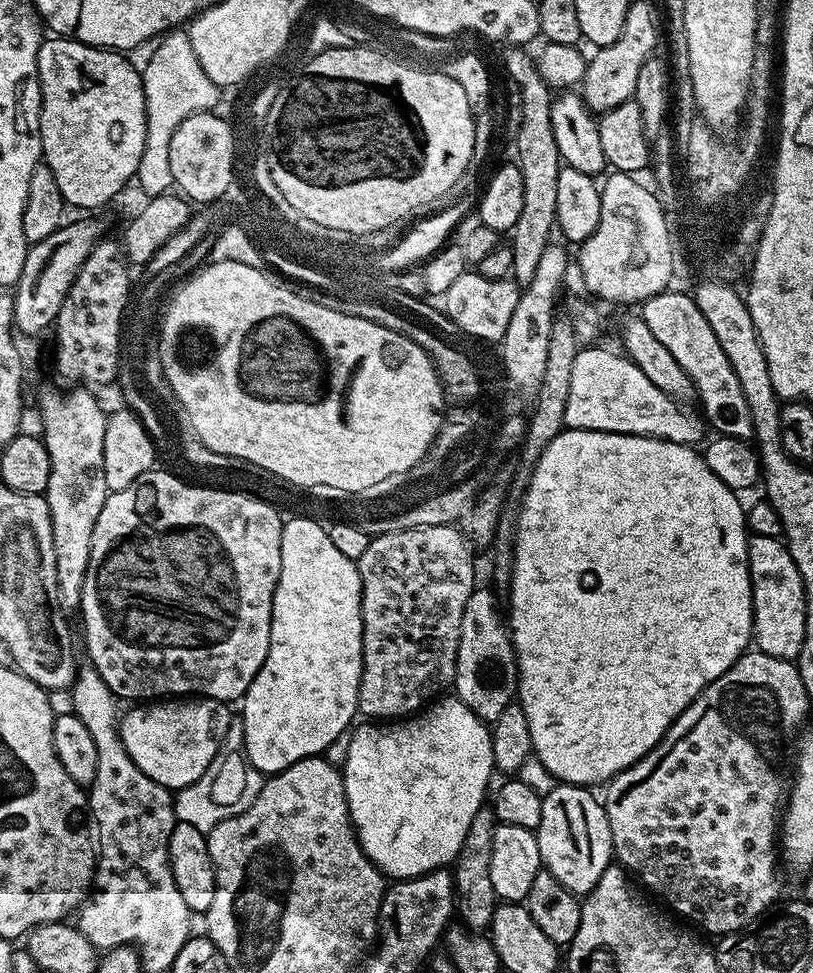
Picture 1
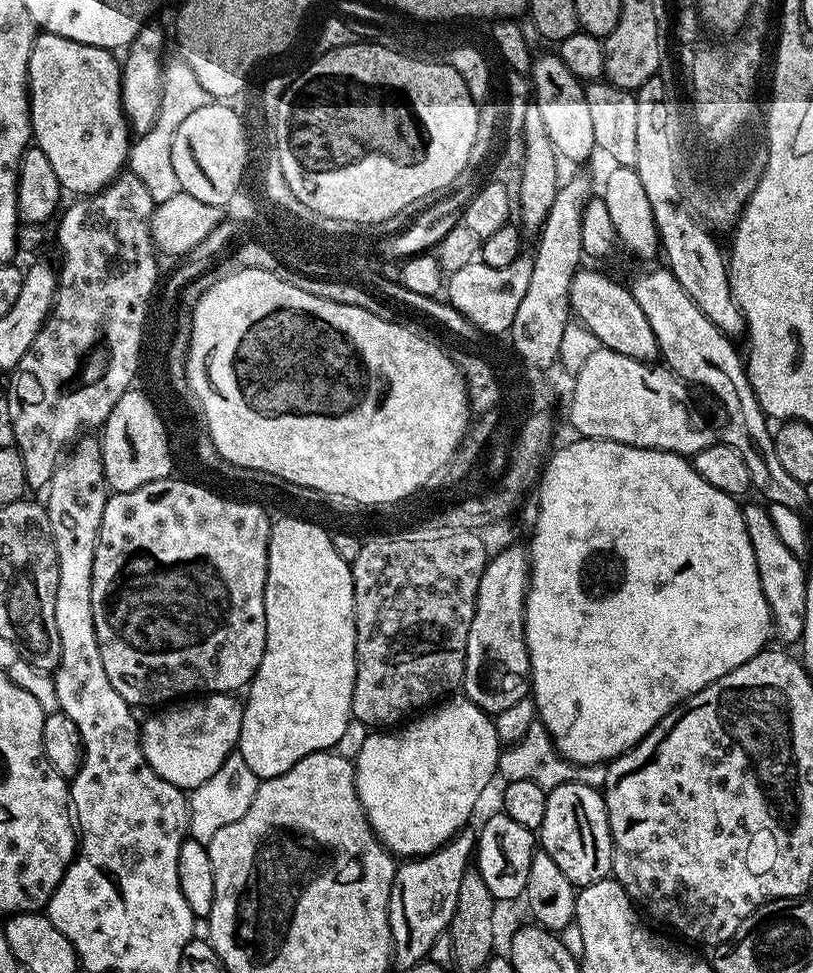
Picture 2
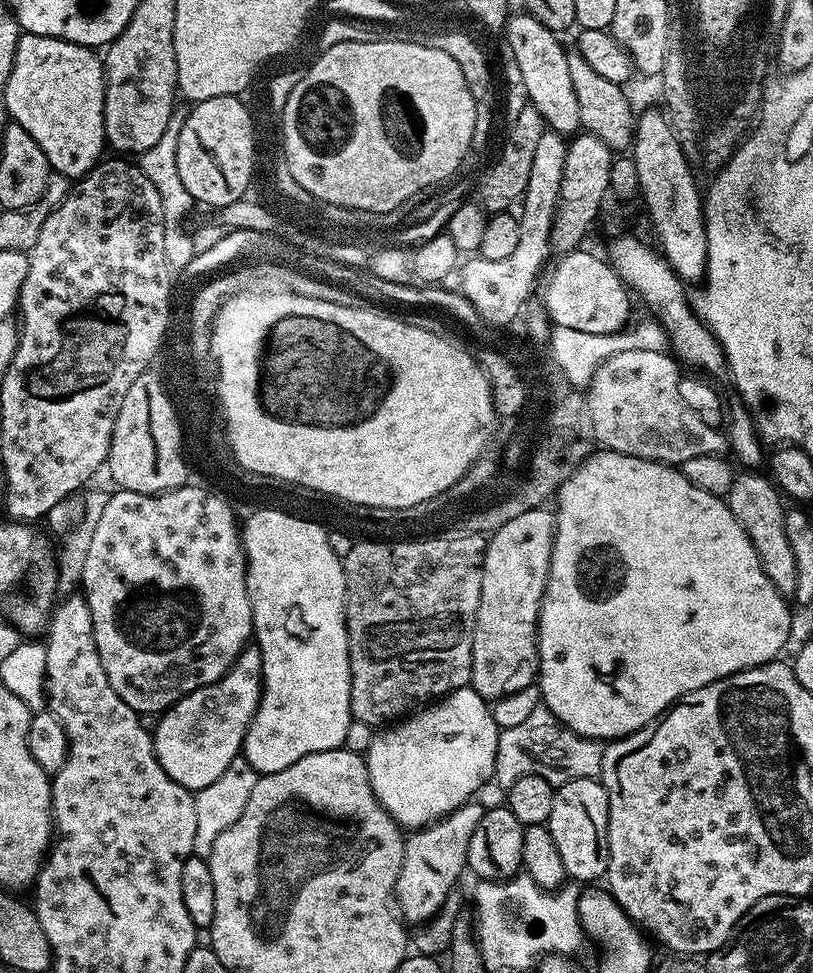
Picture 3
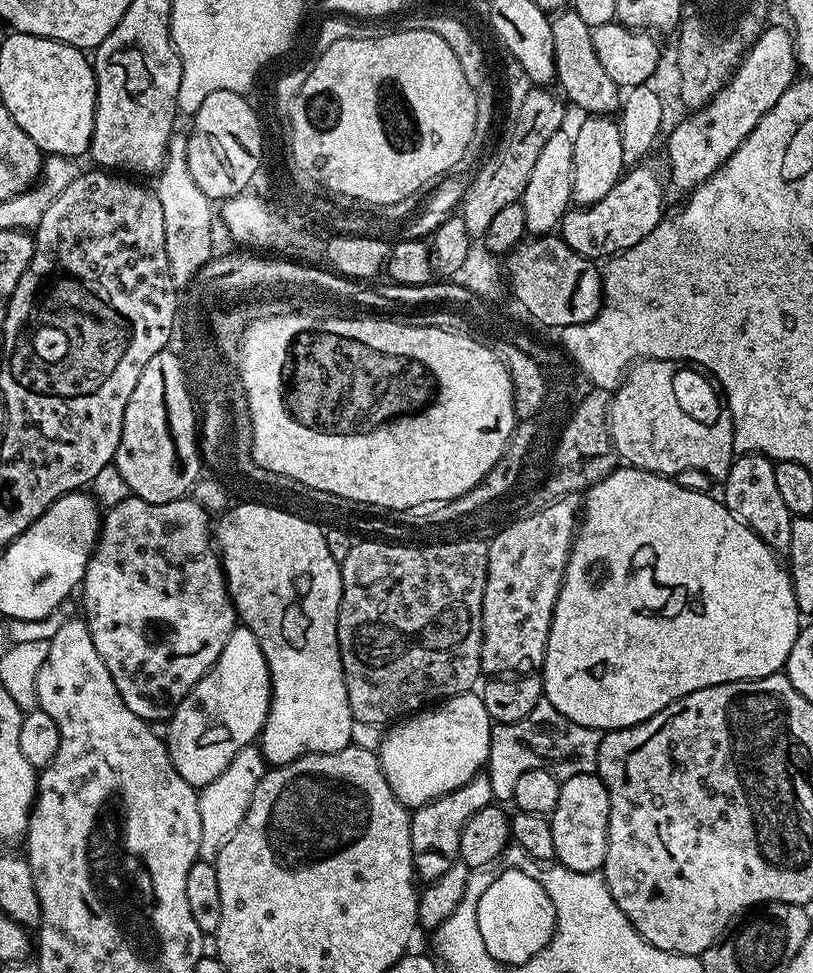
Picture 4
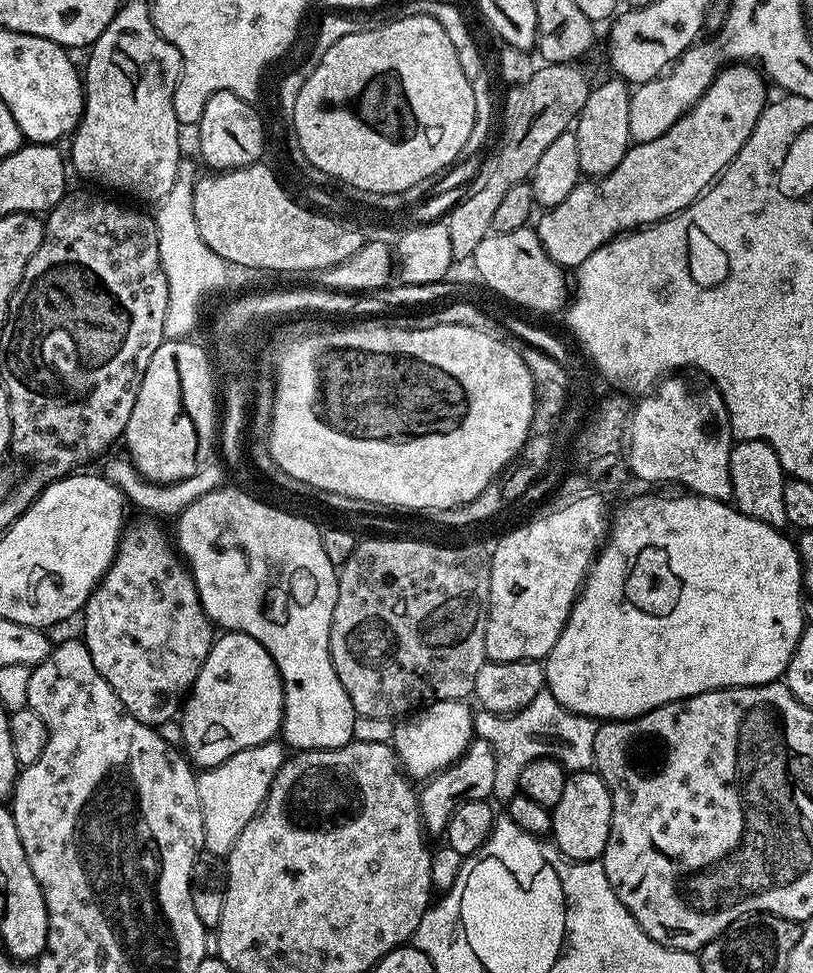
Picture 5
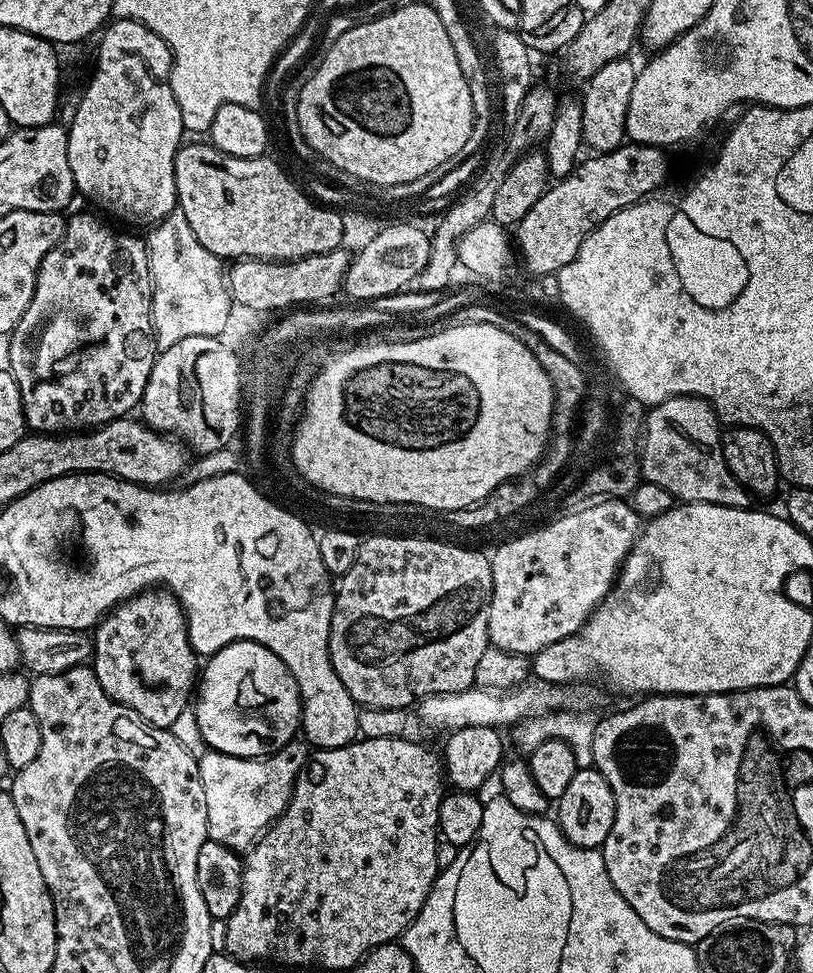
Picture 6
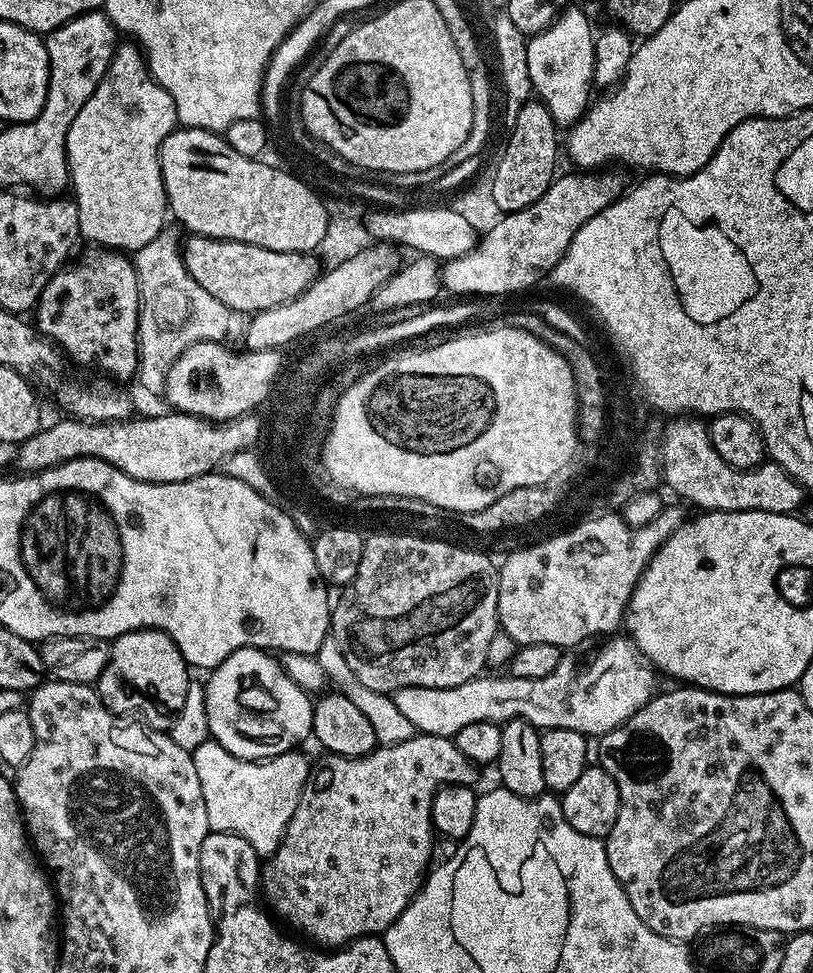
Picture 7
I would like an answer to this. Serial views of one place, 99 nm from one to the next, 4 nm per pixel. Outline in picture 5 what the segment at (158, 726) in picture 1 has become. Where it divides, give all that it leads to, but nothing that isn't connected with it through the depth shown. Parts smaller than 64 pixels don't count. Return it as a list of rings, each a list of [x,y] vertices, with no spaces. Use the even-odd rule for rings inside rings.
[[[225,631],[220,635],[213,639],[210,654],[206,654],[206,662],[202,662],[202,670],[198,670],[198,678],[183,701],[178,716],[180,736],[184,739],[183,751],[200,770],[218,766],[226,758],[250,746],[277,739],[280,736],[280,723],[284,721],[284,683],[272,655],[254,638],[241,632]]]

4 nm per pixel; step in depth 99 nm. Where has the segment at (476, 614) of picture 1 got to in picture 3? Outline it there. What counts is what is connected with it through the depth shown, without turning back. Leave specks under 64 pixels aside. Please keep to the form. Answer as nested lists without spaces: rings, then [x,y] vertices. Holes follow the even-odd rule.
[[[541,506],[518,514],[487,537],[482,562],[482,598],[474,622],[471,688],[489,702],[501,700],[514,690],[526,690],[537,683],[540,651],[536,627],[540,621],[540,603],[546,590],[552,536],[556,532],[553,509]]]

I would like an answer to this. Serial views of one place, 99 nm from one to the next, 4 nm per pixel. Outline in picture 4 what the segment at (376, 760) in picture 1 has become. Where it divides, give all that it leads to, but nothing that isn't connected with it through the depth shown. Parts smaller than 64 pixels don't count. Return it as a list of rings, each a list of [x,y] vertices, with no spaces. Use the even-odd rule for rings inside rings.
[[[475,691],[450,696],[435,706],[425,707],[393,723],[384,732],[384,740],[378,749],[380,765],[386,774],[386,782],[390,782],[390,790],[394,790],[396,797],[409,809],[415,810],[450,790],[456,790],[458,786],[464,786],[470,778],[481,775],[490,754],[493,723],[490,714],[486,714],[482,698]]]

